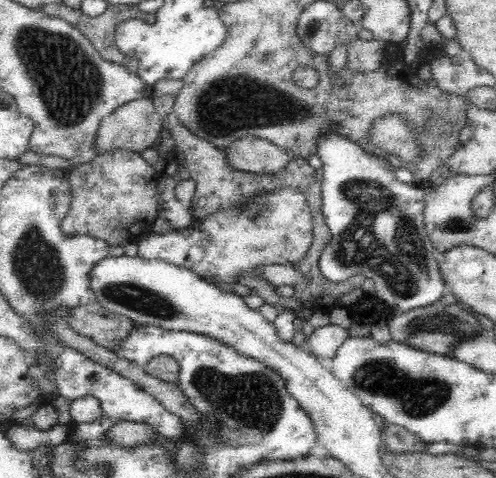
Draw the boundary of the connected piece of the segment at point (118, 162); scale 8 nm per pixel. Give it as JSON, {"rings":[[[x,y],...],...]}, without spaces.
{"rings":[[[97,154],[94,160],[78,165],[67,175],[71,204],[61,232],[66,236],[95,237],[111,246],[150,233],[159,216],[157,188],[161,178],[140,154]]]}

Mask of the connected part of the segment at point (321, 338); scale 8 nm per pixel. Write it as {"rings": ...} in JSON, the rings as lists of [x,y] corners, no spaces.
{"rings":[[[330,323],[315,329],[306,339],[307,349],[312,351],[318,359],[333,358],[336,351],[349,338],[348,330],[338,324]]]}

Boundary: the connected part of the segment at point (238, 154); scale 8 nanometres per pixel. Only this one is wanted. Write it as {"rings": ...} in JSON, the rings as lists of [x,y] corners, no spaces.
{"rings":[[[254,135],[235,140],[222,151],[234,170],[257,175],[277,173],[294,158],[291,153],[277,147],[273,142]]]}

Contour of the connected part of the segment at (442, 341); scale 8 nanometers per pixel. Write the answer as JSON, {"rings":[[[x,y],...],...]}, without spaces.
{"rings":[[[432,304],[432,308],[412,308],[411,311],[398,312],[387,321],[387,325],[390,328],[392,341],[437,355],[448,354],[448,350],[452,350],[456,344],[468,339],[466,336],[472,336],[480,330],[476,318],[472,314],[466,314],[458,304],[452,306]]]}

